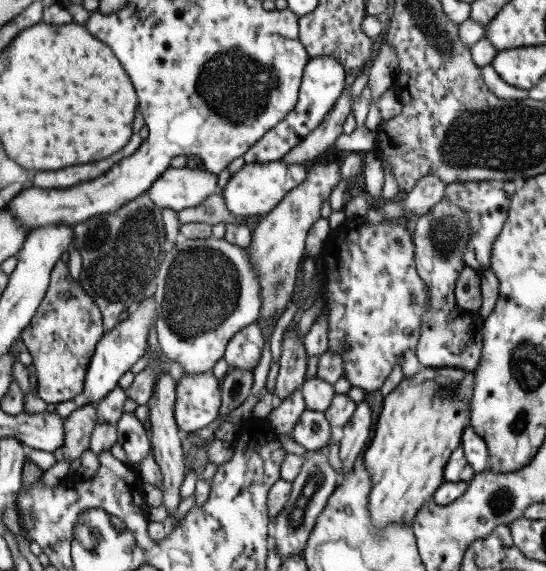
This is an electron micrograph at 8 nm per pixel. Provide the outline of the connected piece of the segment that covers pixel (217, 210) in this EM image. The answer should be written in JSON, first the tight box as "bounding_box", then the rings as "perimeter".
{"bounding_box":[176,190,244,226],"perimeter":[[[218,190],[209,194],[200,204],[182,208],[176,214],[179,224],[202,222],[204,225],[212,226],[220,222],[223,224],[243,224],[244,222],[244,216],[234,216],[226,210],[221,192]]]}

